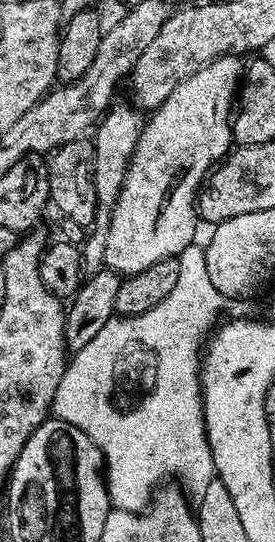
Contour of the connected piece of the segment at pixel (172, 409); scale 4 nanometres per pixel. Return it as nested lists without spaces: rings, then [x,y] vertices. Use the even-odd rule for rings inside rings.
[[[195,244],[184,248],[184,252],[178,255],[178,259],[180,260],[180,277],[176,280],[176,288],[172,288],[172,292],[168,292],[168,296],[164,296],[164,300],[160,300],[160,304],[156,304],[156,308],[148,308],[148,312],[110,318],[108,324],[104,324],[104,328],[100,328],[100,332],[93,337],[90,343],[84,344],[84,348],[73,351],[72,357],[67,361],[64,376],[60,380],[60,388],[56,388],[56,396],[52,407],[53,417],[80,428],[80,432],[87,434],[97,444],[98,451],[102,453],[104,473],[106,475],[106,489],[110,492],[110,504],[116,510],[139,511],[146,509],[150,505],[150,499],[155,491],[167,480],[173,479],[170,478],[173,474],[179,478],[175,479],[181,483],[191,499],[200,499],[204,496],[204,491],[207,490],[208,484],[212,484],[212,480],[216,476],[212,452],[208,444],[208,436],[206,435],[206,421],[202,411],[200,351],[219,321],[218,313],[222,310],[224,299],[220,292],[216,292],[212,279],[208,277],[208,260],[206,259],[206,251],[201,245]]]

